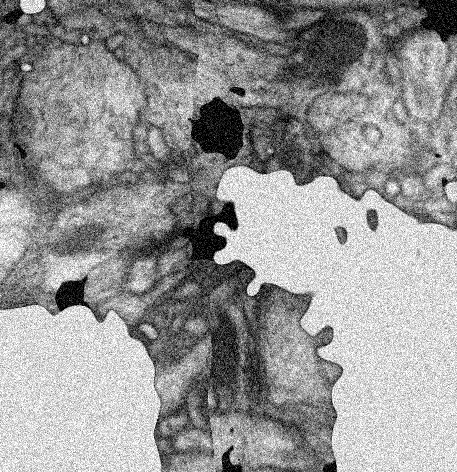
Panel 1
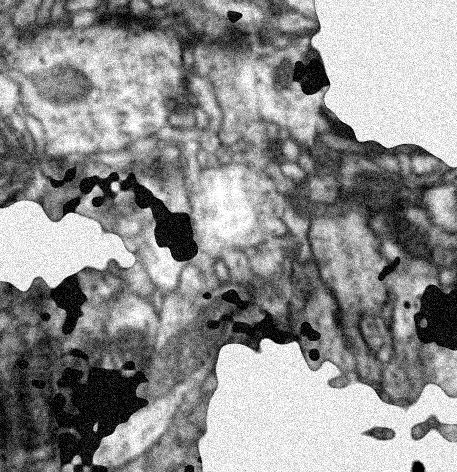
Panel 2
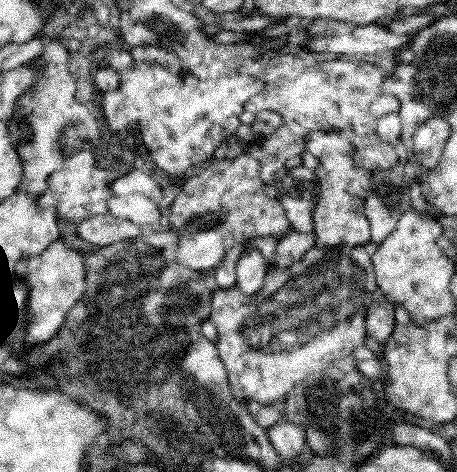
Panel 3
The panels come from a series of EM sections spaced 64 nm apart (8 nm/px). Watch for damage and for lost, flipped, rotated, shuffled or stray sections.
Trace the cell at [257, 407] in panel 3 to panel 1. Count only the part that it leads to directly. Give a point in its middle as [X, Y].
[170, 427]

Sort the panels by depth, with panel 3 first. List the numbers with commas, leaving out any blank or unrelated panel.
3, 1, 2

